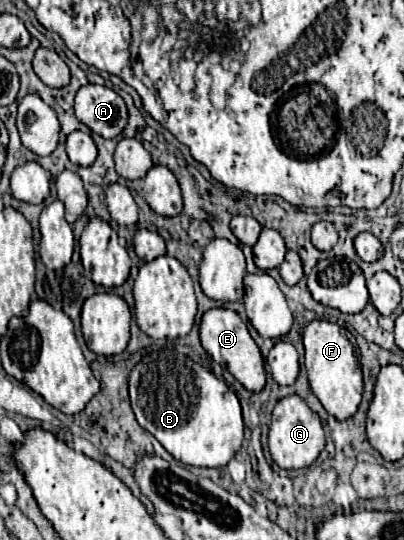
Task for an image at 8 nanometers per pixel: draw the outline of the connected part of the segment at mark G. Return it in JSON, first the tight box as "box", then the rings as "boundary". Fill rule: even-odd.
{"box":[268,394,324,470],"boundary":[[[292,394],[292,396],[278,400],[278,404],[272,412],[272,424],[270,424],[270,432],[268,432],[268,448],[270,448],[272,460],[280,468],[286,468],[286,470],[306,468],[322,452],[324,428],[322,428],[320,416],[314,410],[310,410],[310,406],[298,394]]]}

